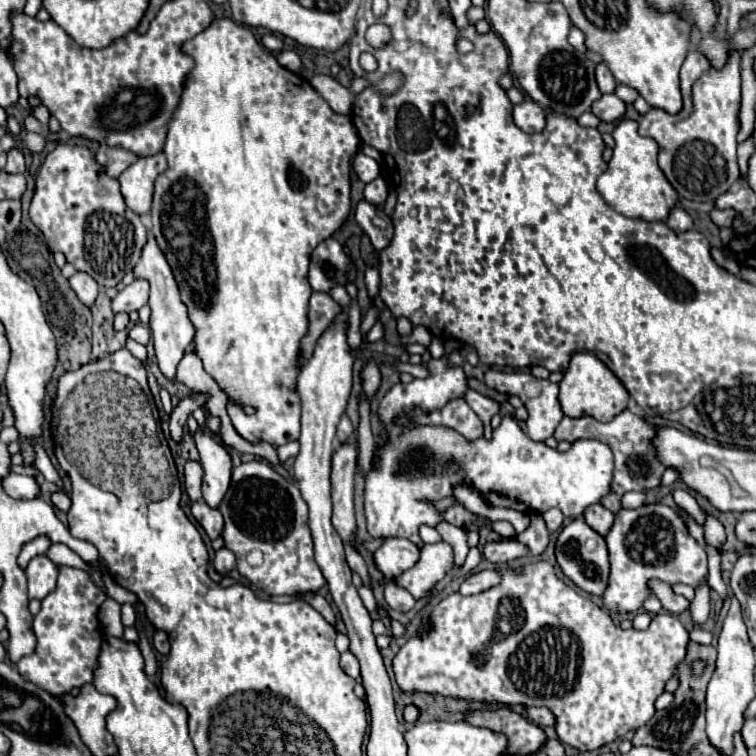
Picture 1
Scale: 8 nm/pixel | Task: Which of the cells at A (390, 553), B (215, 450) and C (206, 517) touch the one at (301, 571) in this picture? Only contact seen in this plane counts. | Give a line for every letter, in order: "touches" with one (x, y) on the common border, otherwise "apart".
A: apart
B: touches (228, 488)
C: touches (223, 521)

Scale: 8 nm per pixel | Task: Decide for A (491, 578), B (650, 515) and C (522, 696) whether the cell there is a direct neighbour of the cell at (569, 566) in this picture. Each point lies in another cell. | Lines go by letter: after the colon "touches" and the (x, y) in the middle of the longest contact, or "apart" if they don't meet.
A: apart
B: touches (609, 565)
C: touches (581, 591)

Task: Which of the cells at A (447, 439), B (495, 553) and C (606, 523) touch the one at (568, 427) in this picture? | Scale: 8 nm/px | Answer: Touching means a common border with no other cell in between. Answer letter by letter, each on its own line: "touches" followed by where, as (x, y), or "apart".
A: touches (613, 459)
B: apart
C: touches (606, 507)

